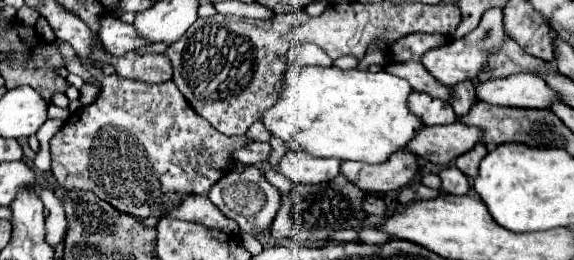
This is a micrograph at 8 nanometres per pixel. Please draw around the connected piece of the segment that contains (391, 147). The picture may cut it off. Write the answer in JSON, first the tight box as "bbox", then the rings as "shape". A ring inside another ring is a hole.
{"bbox":[260,66,422,164],"shape":[[[288,66],[282,76],[282,88],[276,104],[262,112],[260,122],[266,130],[286,144],[288,152],[308,152],[316,158],[340,158],[378,164],[388,160],[390,154],[402,150],[414,134],[422,128],[422,122],[408,110],[406,98],[412,92],[404,78],[388,72],[364,72],[364,70],[340,70],[322,66]]]}

